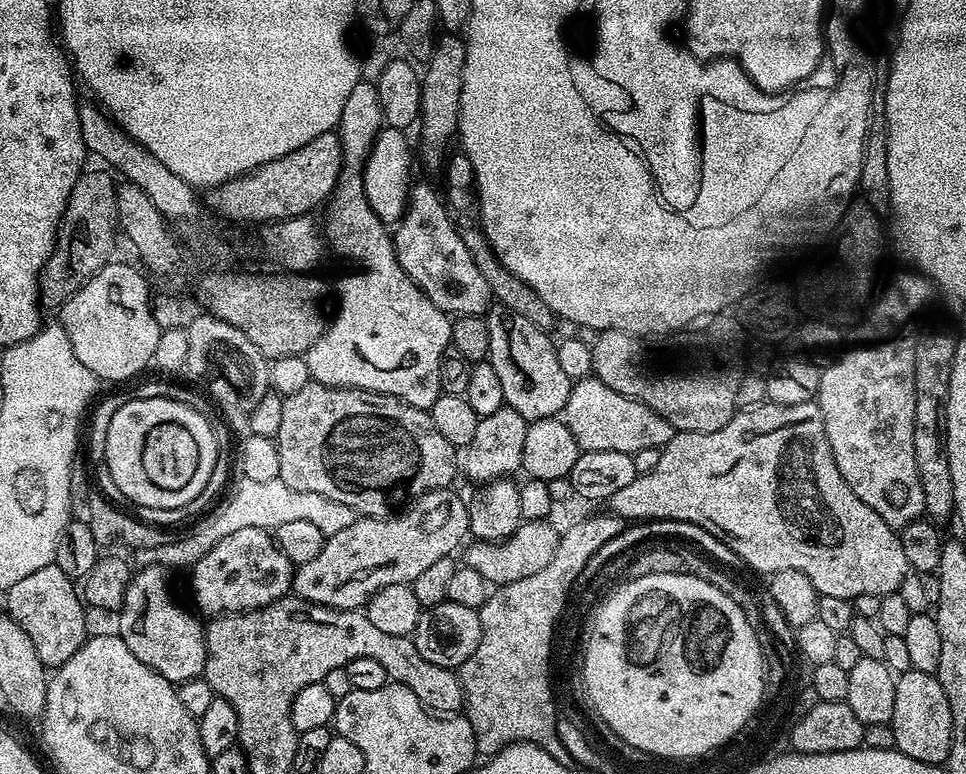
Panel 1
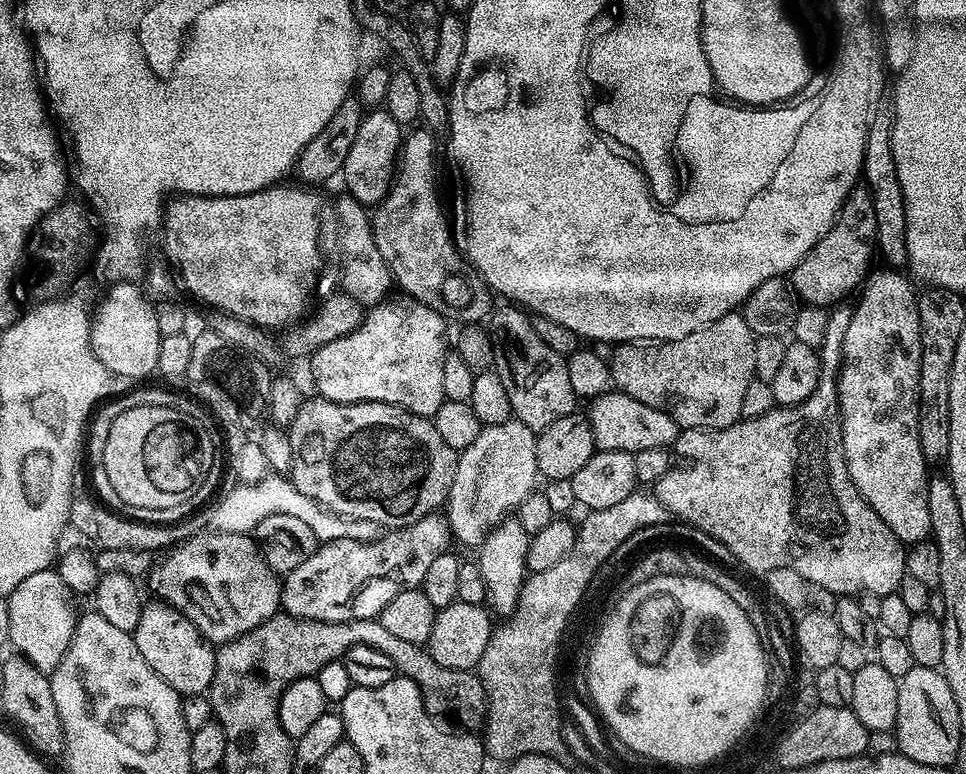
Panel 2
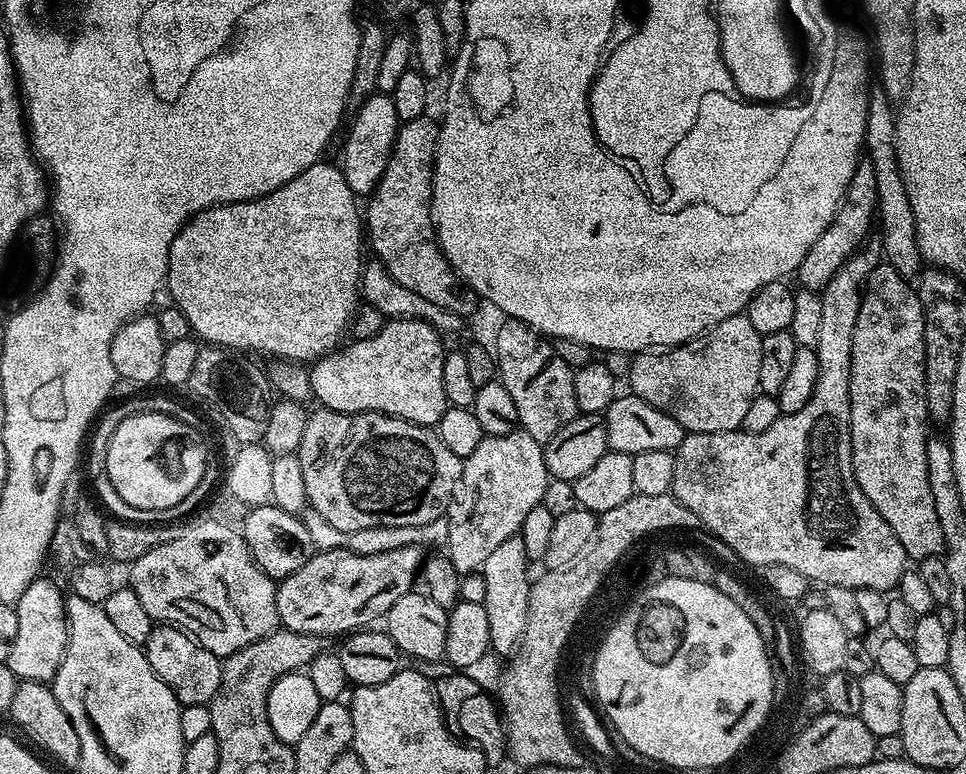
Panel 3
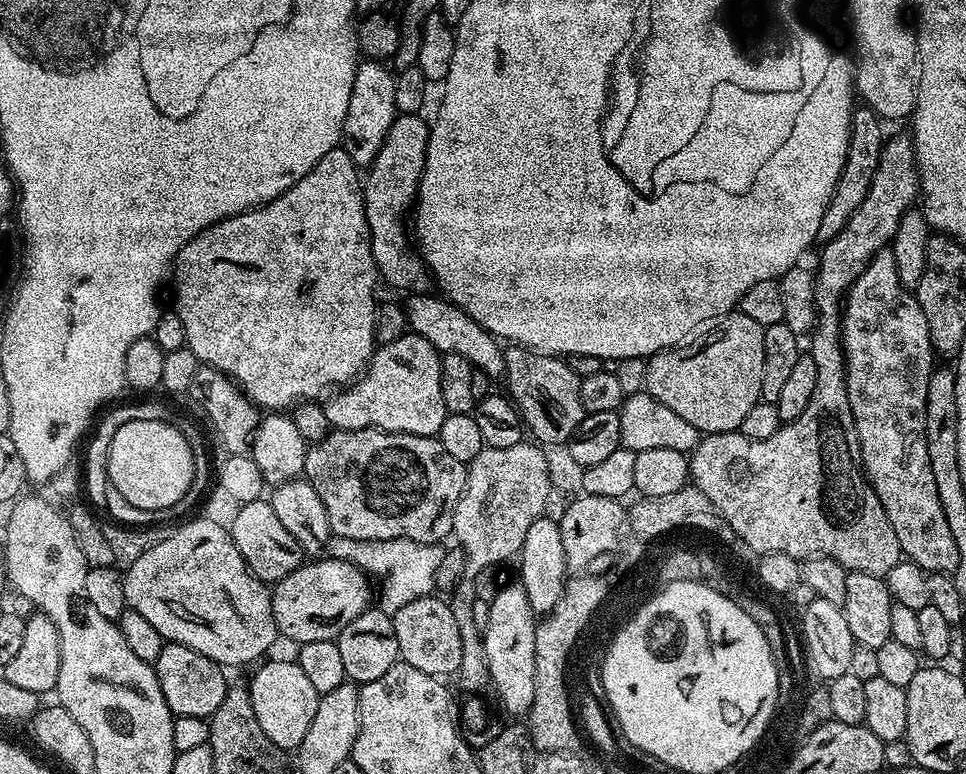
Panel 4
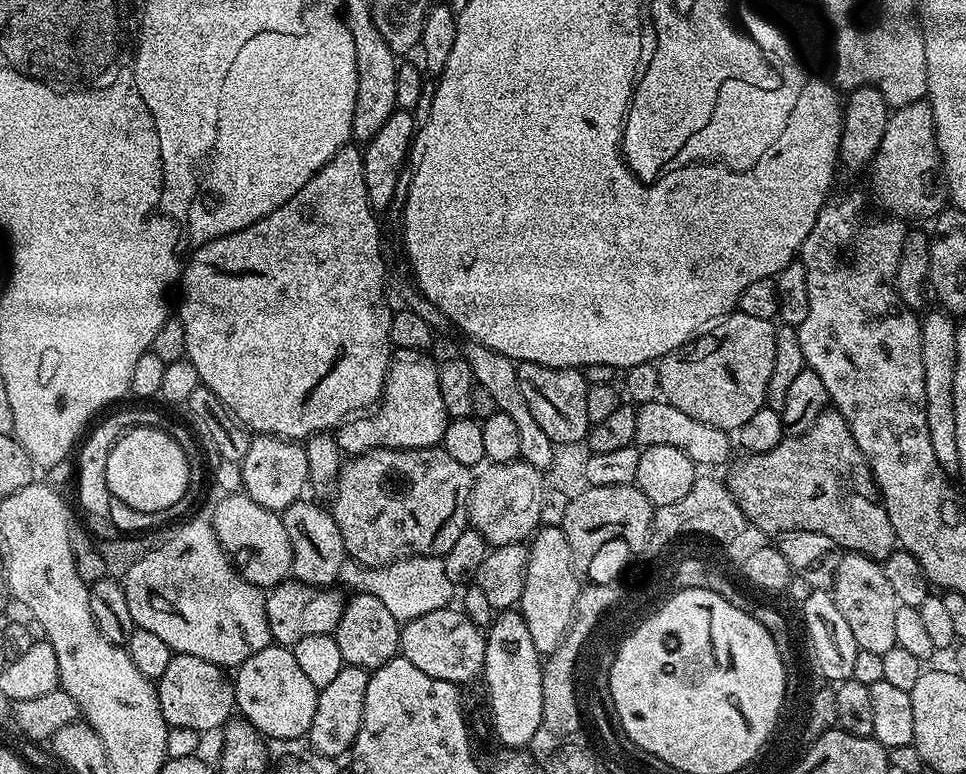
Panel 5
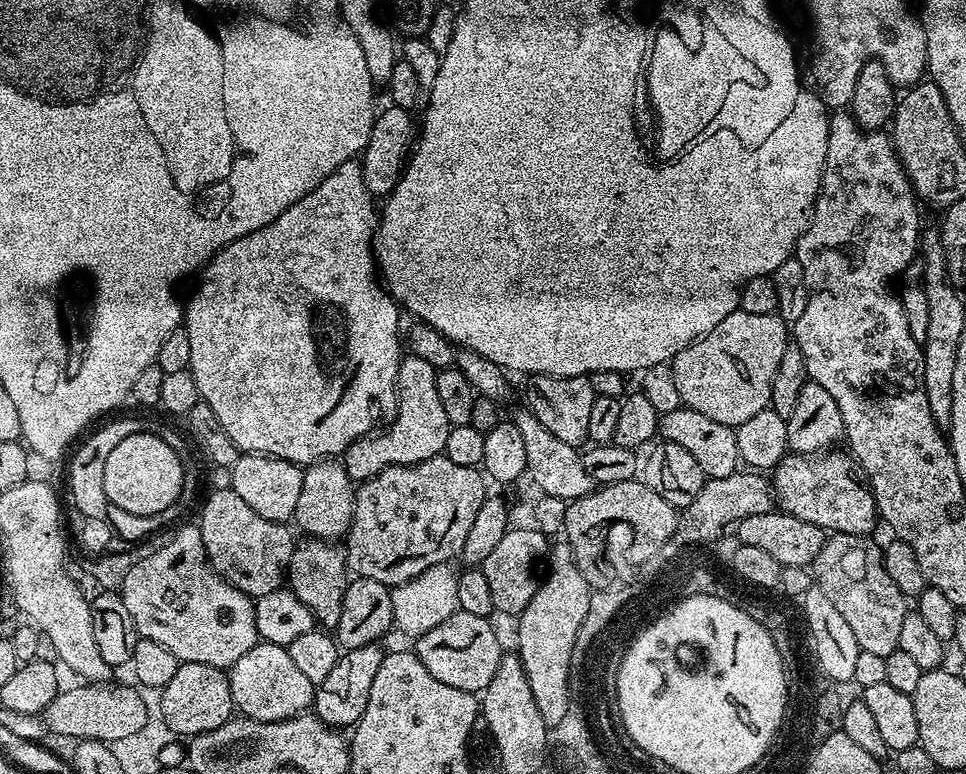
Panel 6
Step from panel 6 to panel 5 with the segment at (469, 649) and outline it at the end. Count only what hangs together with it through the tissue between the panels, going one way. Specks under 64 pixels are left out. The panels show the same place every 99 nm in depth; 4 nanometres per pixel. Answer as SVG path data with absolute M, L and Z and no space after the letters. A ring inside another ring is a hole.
M456 606L442 610L430 610L422 618L407 621L400 629L399 655L405 656L418 670L430 674L430 678L445 680L457 686L465 686L484 671L486 646L485 633L466 611Z

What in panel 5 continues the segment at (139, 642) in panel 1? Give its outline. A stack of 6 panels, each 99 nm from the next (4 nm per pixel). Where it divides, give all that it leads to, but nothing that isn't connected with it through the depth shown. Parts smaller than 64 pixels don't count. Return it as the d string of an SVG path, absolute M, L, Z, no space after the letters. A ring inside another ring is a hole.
M173 654L170 666L166 666L155 686L162 718L169 728L186 726L186 730L207 734L215 728L216 731L223 729L237 711L233 677L219 664L212 664L206 658L194 658L194 654Z

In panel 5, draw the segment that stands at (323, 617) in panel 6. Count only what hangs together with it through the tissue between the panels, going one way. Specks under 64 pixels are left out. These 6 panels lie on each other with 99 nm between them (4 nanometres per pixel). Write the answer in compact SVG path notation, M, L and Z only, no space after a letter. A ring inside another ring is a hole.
M296 500L280 514L291 542L293 577L304 584L331 587L339 579L341 566L348 558L345 543L331 511L306 501Z

